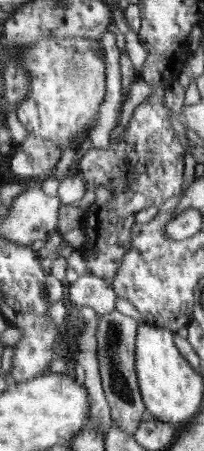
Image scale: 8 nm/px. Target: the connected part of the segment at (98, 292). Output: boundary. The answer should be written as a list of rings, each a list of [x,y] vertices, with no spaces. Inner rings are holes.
[[[95,274],[79,276],[66,290],[67,304],[76,308],[93,308],[100,316],[117,311],[113,289]]]

